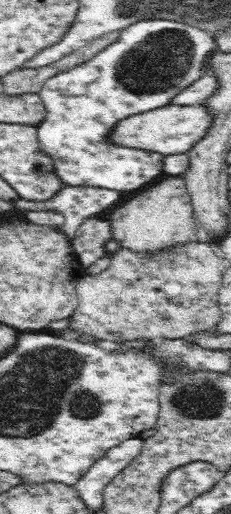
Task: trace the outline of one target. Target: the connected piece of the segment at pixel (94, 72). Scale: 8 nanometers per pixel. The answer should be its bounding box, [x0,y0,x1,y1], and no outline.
[35,20,210,191]

